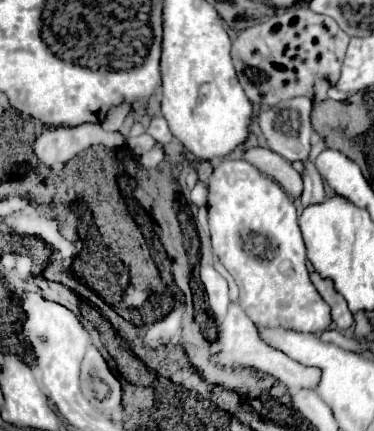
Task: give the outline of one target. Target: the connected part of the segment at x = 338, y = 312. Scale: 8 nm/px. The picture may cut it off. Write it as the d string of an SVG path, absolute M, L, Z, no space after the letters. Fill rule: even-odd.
M316 272L310 274L310 280L314 284L314 288L318 290L318 294L324 298L324 302L332 308L330 314L332 314L332 322L334 322L334 328L338 330L346 330L352 326L354 318L344 302L344 298L340 298L340 294L336 294L336 290L332 290L332 282L324 282L324 278L320 278Z

